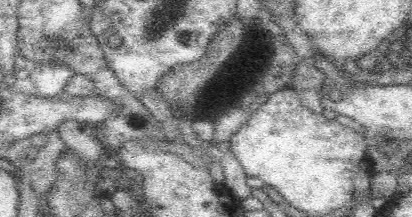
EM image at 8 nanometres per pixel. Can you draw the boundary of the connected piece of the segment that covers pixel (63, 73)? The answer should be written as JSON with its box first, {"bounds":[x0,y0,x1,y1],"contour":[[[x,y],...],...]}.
{"bounds":[31,63,75,97],"contour":[[[43,63],[31,73],[31,81],[35,83],[39,97],[57,97],[63,93],[67,81],[75,75],[71,67],[61,63]]]}

